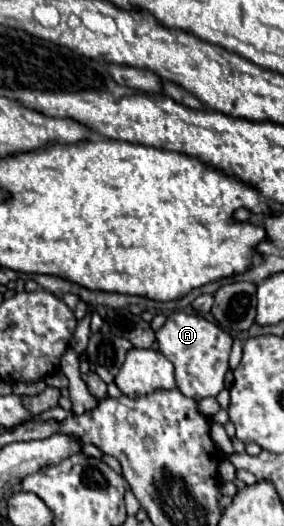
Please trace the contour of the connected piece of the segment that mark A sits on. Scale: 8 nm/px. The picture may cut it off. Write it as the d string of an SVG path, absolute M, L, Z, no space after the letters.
M172 312L166 318L166 324L156 332L156 340L160 352L174 364L176 388L184 396L196 402L208 396L218 396L218 392L224 388L224 374L228 370L228 356L232 348L232 336L228 332L200 314Z

